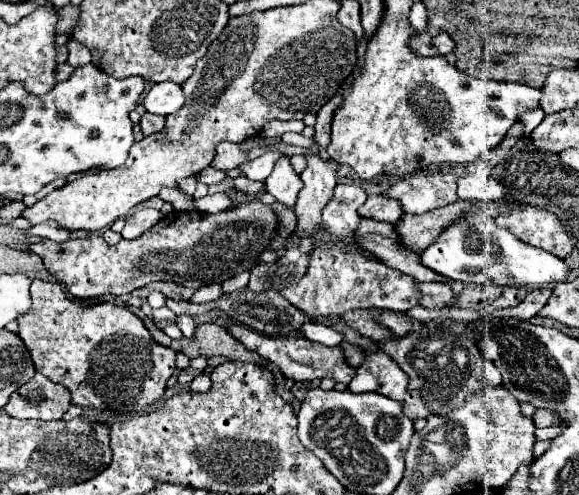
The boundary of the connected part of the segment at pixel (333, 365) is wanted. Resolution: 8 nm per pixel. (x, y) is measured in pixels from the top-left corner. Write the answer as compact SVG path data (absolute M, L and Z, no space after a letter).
M229 325L227 327L237 341L241 341L249 351L255 351L259 353L263 359L267 359L269 363L275 363L281 367L283 375L287 379L293 379L293 381L313 381L313 379L323 379L323 377L329 377L333 381L341 381L345 385L351 383L353 375L355 375L355 367L351 367L343 355L343 349L341 347L325 347L321 343L313 343L305 337L287 337L287 339L275 339L275 337L269 337L269 335L259 335L257 331L251 331L249 327L243 327L243 325Z

